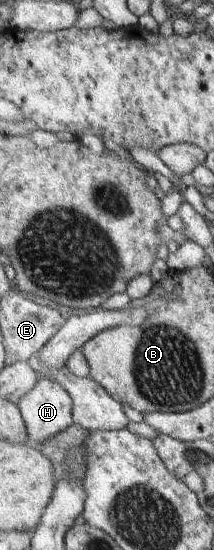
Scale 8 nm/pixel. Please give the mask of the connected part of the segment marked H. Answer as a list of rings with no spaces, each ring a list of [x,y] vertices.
[[[41,378],[37,387],[18,404],[23,413],[30,442],[41,446],[50,437],[74,424],[74,401],[61,383]]]

